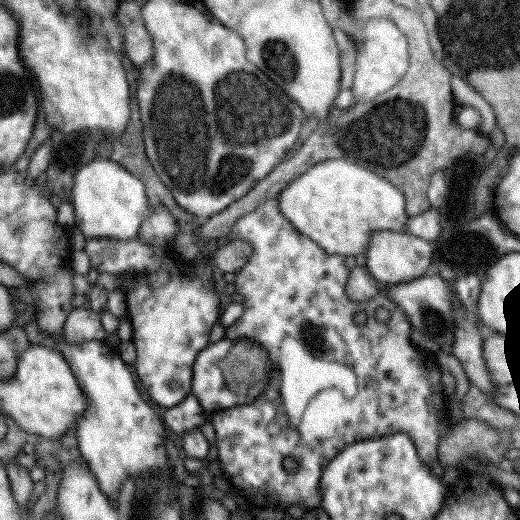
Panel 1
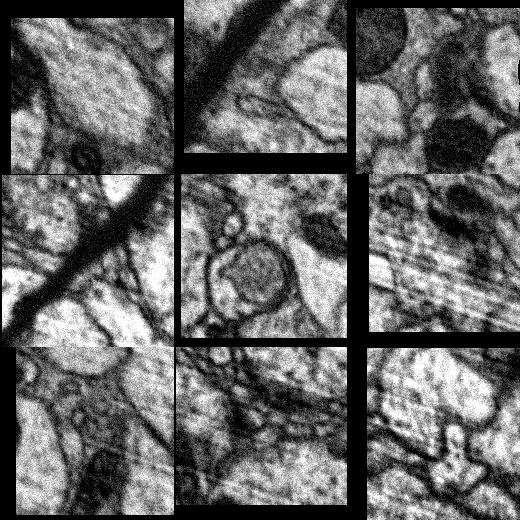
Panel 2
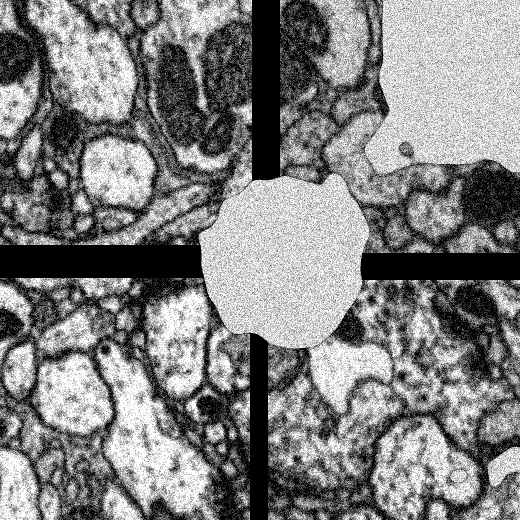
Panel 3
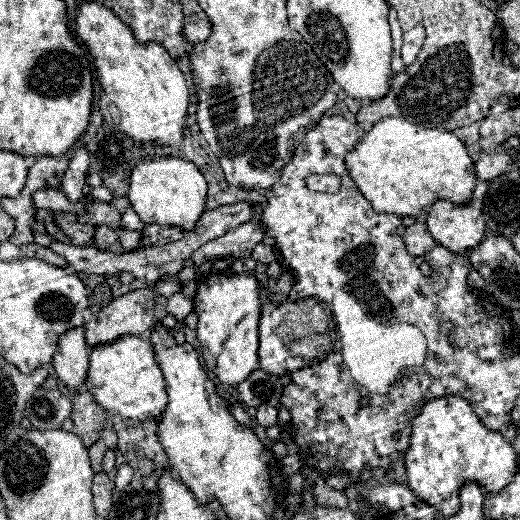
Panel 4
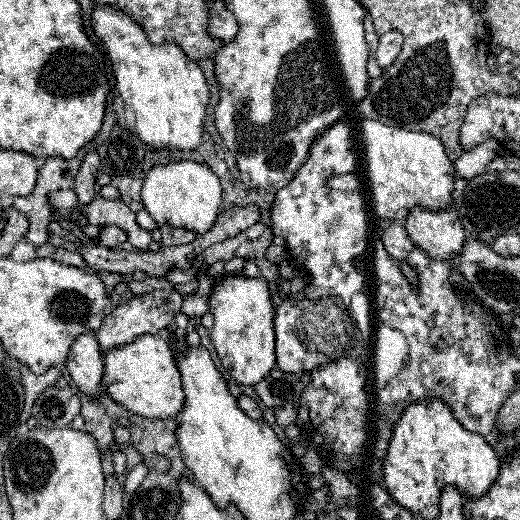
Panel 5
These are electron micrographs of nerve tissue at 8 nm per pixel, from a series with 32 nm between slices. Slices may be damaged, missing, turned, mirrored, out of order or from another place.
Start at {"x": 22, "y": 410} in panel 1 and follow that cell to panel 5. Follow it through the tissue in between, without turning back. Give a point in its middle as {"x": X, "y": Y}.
{"x": 141, "y": 375}

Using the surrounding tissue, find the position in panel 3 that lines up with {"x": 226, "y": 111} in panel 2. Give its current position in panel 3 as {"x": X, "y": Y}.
{"x": 245, "y": 172}

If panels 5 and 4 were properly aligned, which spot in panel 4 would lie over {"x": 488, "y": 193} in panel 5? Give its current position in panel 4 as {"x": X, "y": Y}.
{"x": 510, "y": 191}

